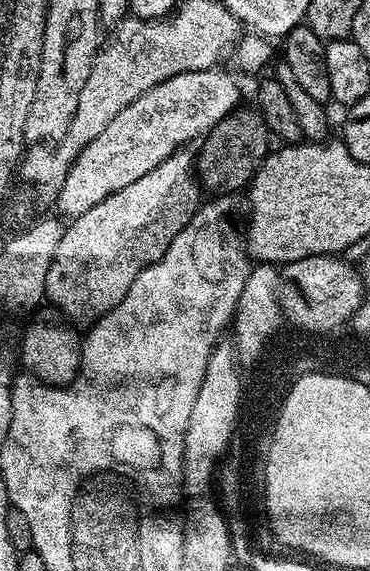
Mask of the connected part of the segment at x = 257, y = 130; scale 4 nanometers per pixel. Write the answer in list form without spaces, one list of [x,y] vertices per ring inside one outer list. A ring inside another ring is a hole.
[[[240,108],[227,118],[222,118],[202,139],[203,147],[199,154],[197,150],[197,157],[194,159],[195,173],[202,189],[215,190],[211,192],[219,196],[230,195],[230,190],[239,190],[242,186],[244,189],[268,156],[267,138],[269,139],[269,131],[258,109]]]

